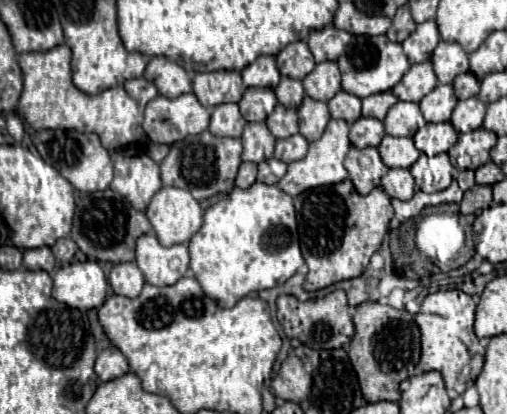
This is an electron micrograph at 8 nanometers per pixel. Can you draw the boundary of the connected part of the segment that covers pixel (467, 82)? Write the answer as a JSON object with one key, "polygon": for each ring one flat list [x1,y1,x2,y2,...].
{"polygon":[[470,73,458,75,458,79,454,79,452,85,454,85,454,91,456,91,456,97,458,97,458,99,474,97,474,95,478,95,478,91,480,91,480,81,474,79,474,75,470,75]]}

